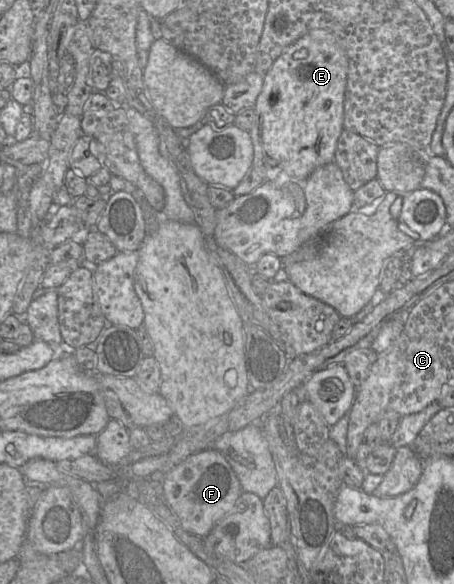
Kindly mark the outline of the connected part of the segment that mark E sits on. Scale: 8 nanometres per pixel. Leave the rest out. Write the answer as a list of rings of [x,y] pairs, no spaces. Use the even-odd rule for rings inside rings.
[[[314,29],[300,37],[274,61],[265,73],[262,90],[254,106],[254,124],[250,130],[253,167],[265,181],[277,187],[285,182],[304,181],[318,167],[334,161],[338,139],[343,131],[344,95],[348,61],[334,35]]]

